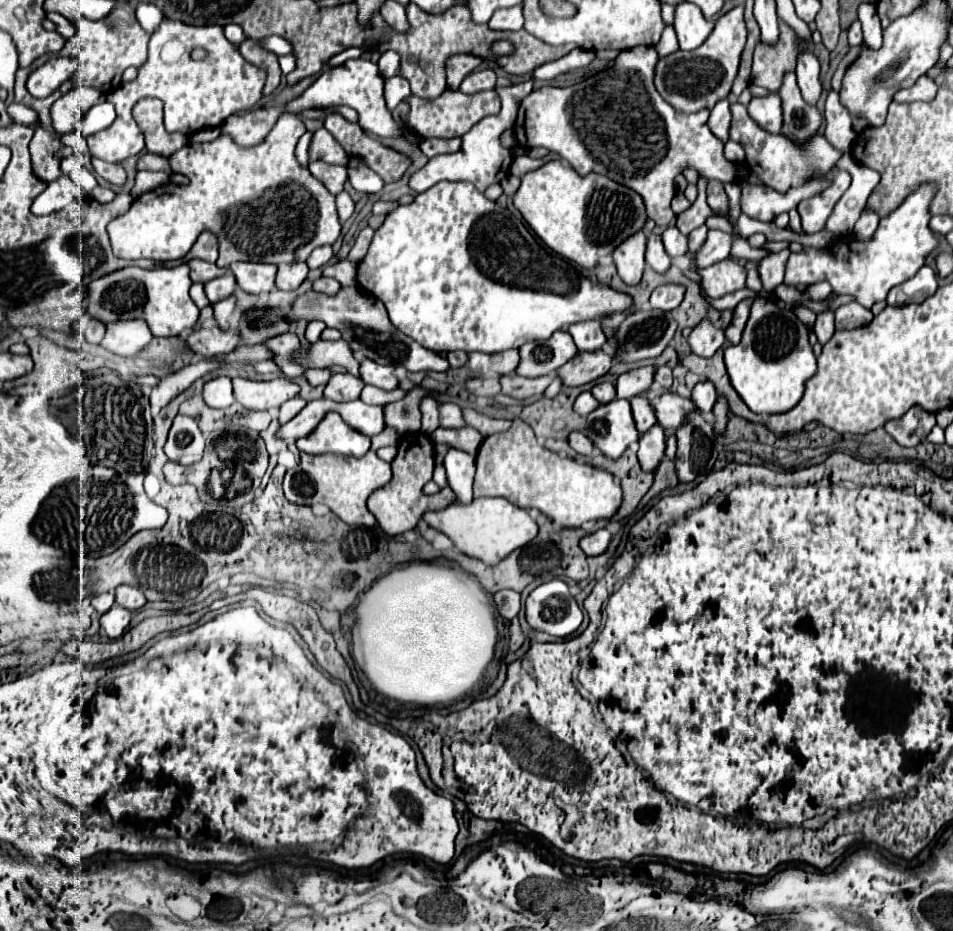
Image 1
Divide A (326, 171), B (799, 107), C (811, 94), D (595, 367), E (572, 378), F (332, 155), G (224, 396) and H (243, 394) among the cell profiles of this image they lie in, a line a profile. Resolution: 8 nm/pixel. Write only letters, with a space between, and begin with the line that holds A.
A
B
C
D E
F
G
H

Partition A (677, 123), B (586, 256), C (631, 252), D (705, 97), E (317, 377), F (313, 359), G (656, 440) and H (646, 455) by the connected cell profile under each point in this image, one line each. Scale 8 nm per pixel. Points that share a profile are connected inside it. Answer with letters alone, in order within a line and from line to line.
A
B
C
D
E
F
G H

